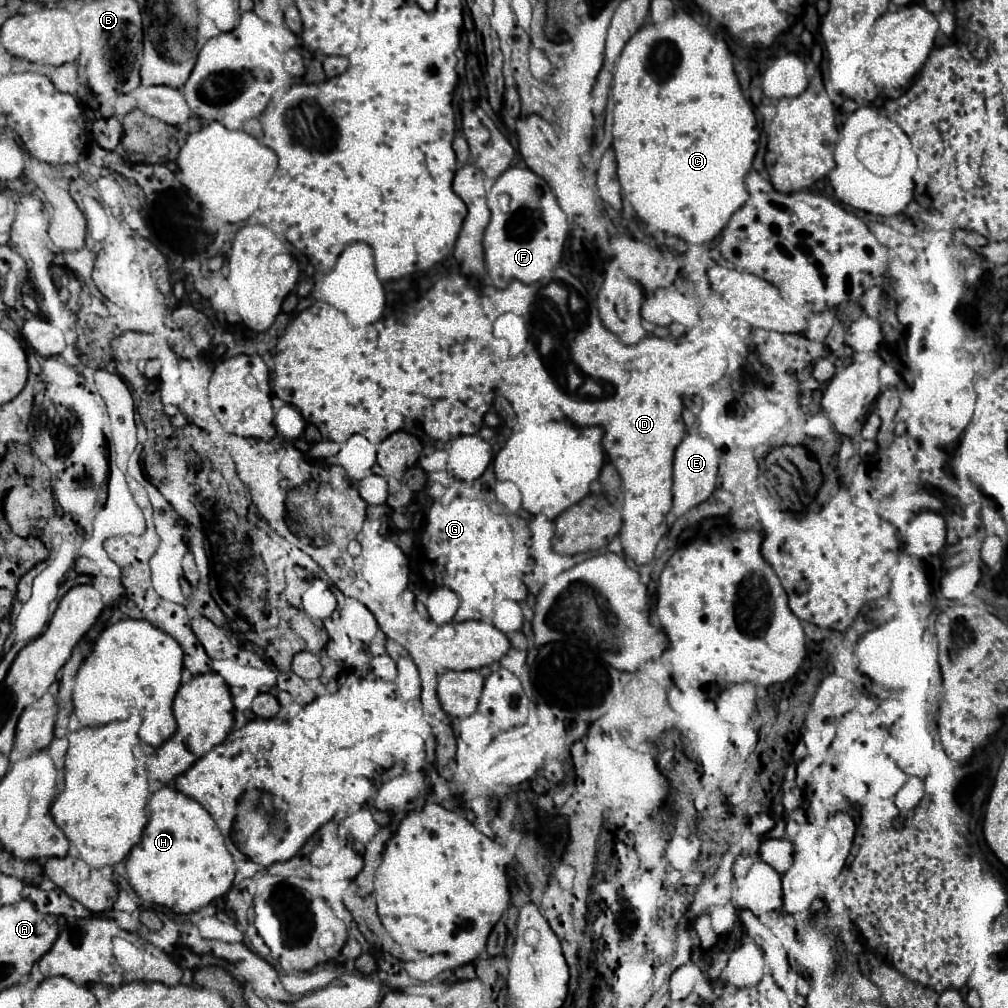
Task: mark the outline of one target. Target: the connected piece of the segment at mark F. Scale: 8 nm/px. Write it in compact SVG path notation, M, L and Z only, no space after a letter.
M509 167L491 187L489 197L497 199L497 195L509 193L511 205L509 211L503 213L499 207L491 209L491 221L485 229L485 263L489 271L489 279L497 289L505 289L511 279L519 279L523 283L535 283L549 277L555 265L561 261L563 245L567 237L567 217L557 205L557 199L551 187L535 175L531 169Z

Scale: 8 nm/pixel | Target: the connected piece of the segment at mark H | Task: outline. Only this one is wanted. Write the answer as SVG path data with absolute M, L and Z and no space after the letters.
M163 787L157 793L151 795L149 799L149 823L143 831L143 839L139 845L135 845L125 861L127 867L127 879L135 893L155 905L163 905L175 913L193 913L207 903L211 903L217 897L223 897L235 877L235 863L233 857L229 855L225 841L215 827L215 821L211 815L193 799L181 795L181 791L173 787Z

